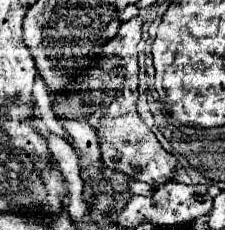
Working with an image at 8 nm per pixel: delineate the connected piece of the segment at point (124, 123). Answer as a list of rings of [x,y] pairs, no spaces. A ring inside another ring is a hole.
[[[135,16],[133,20],[119,26],[119,32],[113,40],[101,46],[101,60],[91,62],[77,80],[73,80],[65,90],[59,94],[51,94],[53,112],[57,118],[65,120],[89,120],[93,128],[97,128],[99,136],[99,150],[101,162],[111,168],[127,174],[133,180],[147,182],[147,184],[165,184],[173,180],[177,158],[159,144],[155,134],[145,126],[141,116],[135,110],[137,104],[137,86],[139,86],[139,66],[137,66],[137,44],[141,40],[141,18]],[[87,100],[99,100],[97,108],[87,118]]]

